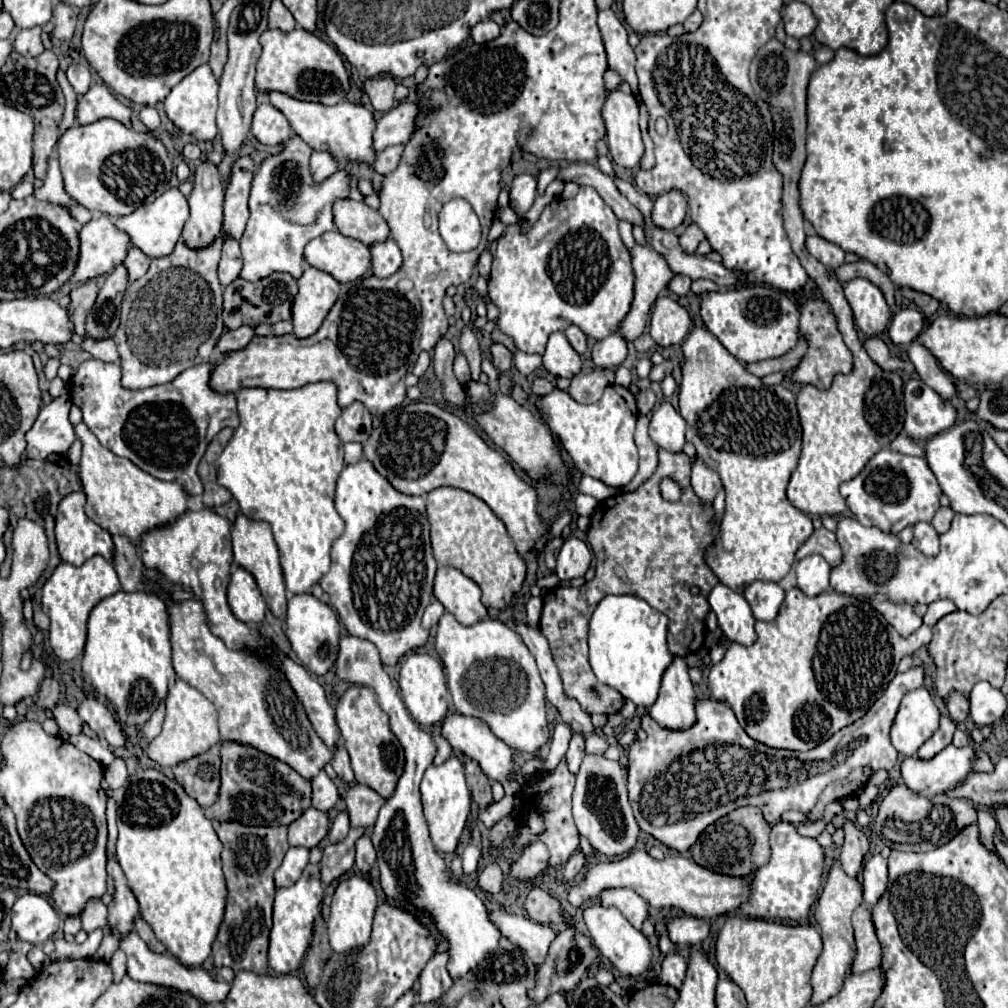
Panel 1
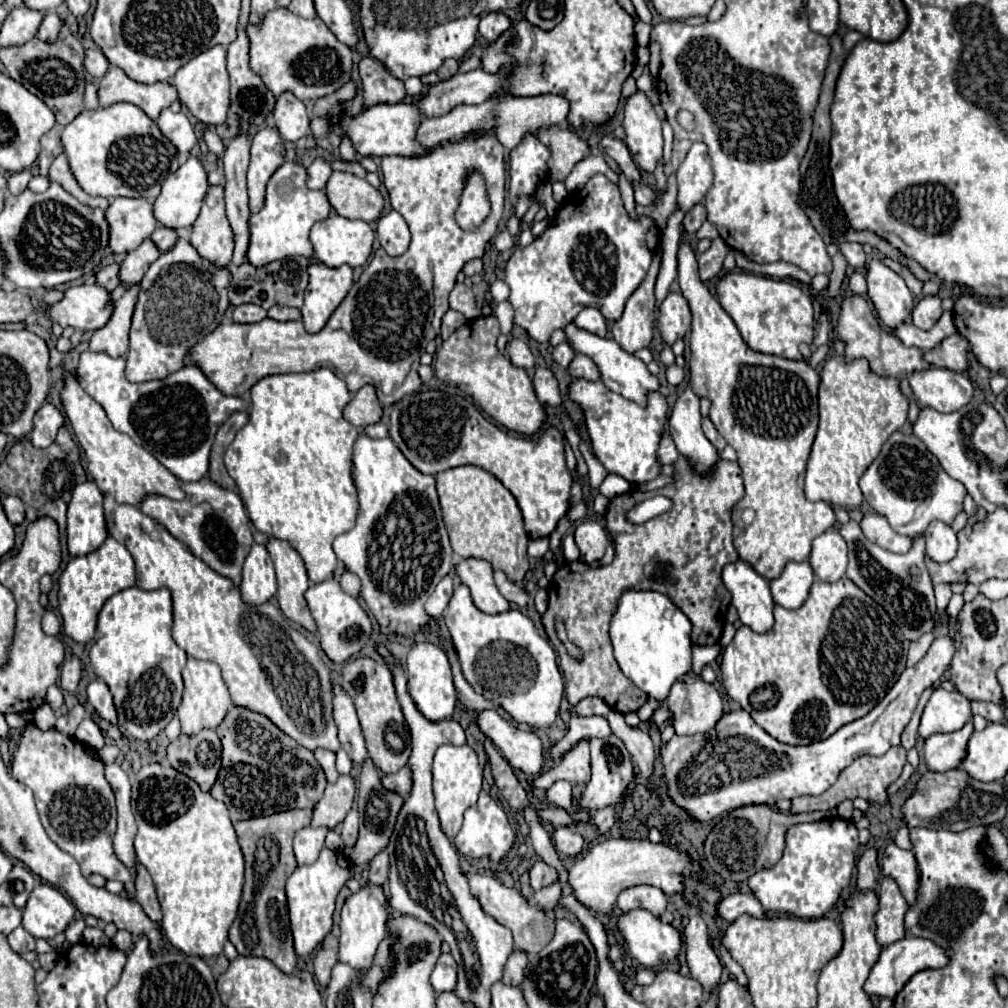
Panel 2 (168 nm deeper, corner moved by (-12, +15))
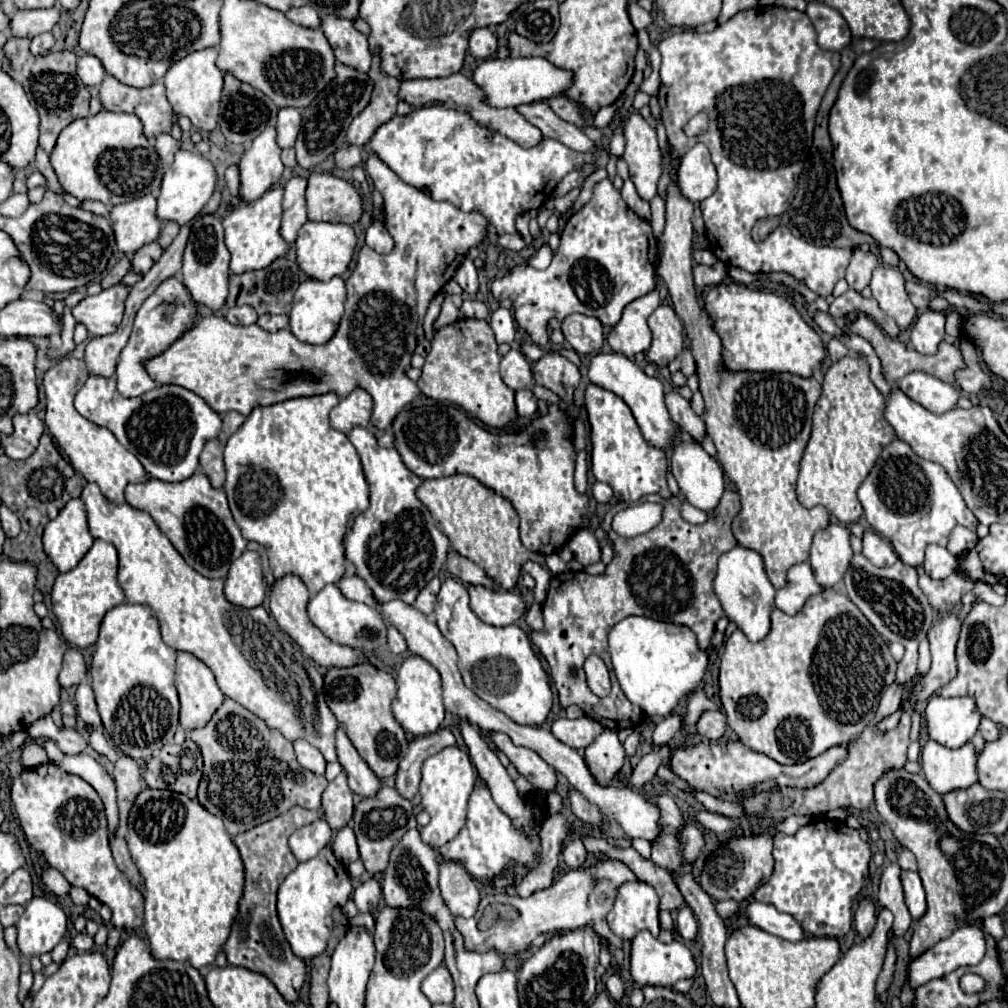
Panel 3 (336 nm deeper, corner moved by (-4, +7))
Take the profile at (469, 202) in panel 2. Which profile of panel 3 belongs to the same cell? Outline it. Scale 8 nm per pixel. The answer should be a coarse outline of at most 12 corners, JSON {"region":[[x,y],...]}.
{"region":[[442,104],[366,146],[406,184],[480,212],[498,236],[594,162],[522,148]]}

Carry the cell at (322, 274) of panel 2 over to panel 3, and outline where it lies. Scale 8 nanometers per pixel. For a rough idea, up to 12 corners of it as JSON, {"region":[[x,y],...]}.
{"region":[[304,280],[294,294],[290,332],[326,344],[344,314],[346,286]]}

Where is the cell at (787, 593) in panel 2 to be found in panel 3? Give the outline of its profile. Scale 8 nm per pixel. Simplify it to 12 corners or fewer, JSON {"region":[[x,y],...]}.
{"region":[[810,564],[788,570],[788,584],[776,594],[776,608],[796,614],[824,588]]}

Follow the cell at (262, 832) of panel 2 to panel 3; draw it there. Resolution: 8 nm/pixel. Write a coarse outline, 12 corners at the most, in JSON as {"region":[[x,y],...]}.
{"region":[[292,806],[232,838],[244,860],[232,966],[264,974],[290,1004],[306,980],[276,914],[298,866],[292,832],[318,812]]}

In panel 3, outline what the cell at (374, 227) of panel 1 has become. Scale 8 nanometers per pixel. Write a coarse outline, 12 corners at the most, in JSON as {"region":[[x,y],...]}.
{"region":[[310,172],[308,220],[356,224],[362,198],[326,172]]}

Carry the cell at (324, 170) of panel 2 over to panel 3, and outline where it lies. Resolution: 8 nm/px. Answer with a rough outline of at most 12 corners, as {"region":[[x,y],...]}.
{"region":[[306,178],[284,188],[280,236],[294,244],[306,218]]}

